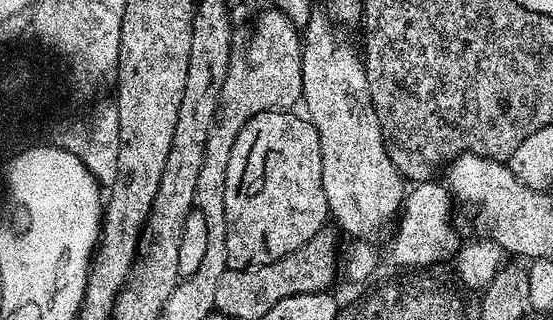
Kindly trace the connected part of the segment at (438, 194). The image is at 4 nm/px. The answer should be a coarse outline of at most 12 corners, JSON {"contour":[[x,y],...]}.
{"contour":[[408,189],[387,251],[424,264],[457,255],[449,190]]}

